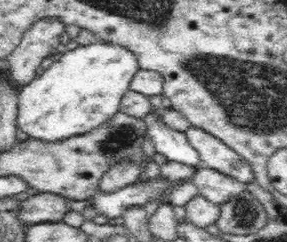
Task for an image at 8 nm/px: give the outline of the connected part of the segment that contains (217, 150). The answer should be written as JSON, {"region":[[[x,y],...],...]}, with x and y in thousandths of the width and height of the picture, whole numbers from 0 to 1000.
{"region":[[[672,521],[641,545],[659,599],[693,636],[704,686],[784,715],[819,744],[868,760],[889,748],[882,690],[753,562]]]}

